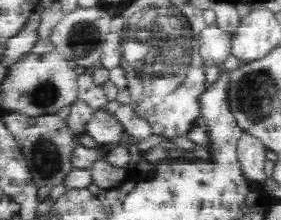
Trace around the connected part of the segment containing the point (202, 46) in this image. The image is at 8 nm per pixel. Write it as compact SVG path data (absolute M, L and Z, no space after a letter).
M206 25L199 35L199 51L203 60L219 66L231 54L232 37L217 25Z

